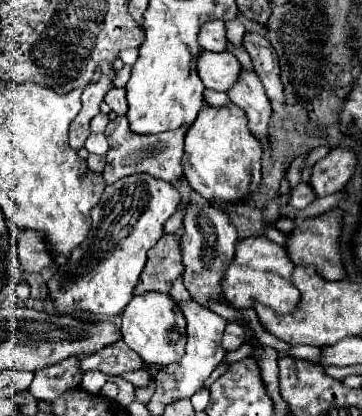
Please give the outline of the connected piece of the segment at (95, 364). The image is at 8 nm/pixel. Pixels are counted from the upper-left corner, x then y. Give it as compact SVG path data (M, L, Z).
M118 340L116 344L110 344L110 348L102 348L100 352L82 358L80 368L82 372L100 370L110 376L120 376L144 368L144 360L136 352L132 352L132 348L128 348L124 340Z

